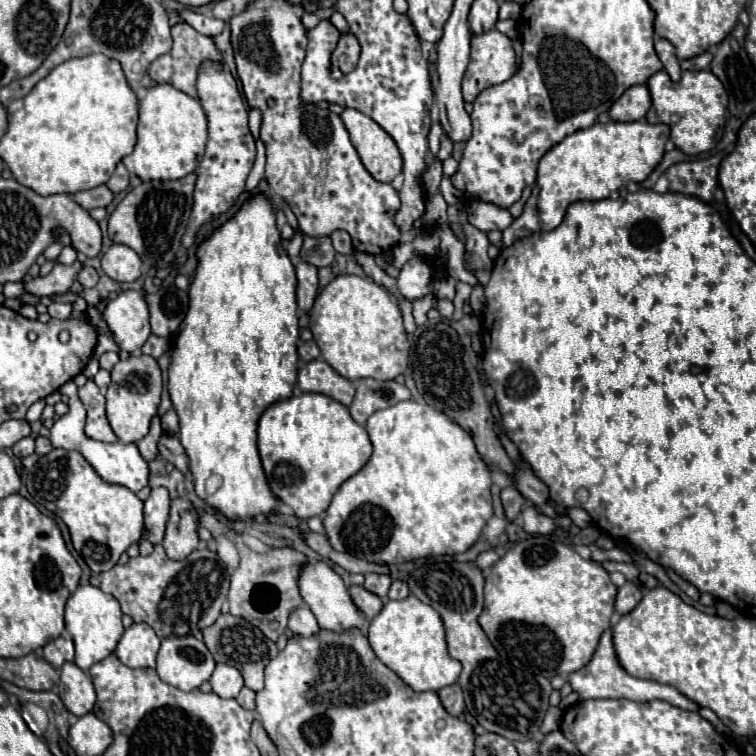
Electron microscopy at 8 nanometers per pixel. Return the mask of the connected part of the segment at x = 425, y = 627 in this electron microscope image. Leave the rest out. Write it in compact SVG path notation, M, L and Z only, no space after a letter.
M408 595L400 601L388 601L384 609L370 621L368 641L378 659L414 691L438 691L456 683L460 677L462 665L448 655L440 615L414 595Z

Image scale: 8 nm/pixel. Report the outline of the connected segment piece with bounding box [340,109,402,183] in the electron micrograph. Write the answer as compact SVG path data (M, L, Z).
M344 109L340 117L368 173L376 181L390 183L402 171L402 155L394 139L376 121L356 109Z

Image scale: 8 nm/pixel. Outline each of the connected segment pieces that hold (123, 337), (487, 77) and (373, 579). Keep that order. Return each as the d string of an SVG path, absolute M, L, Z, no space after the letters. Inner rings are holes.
M120 291L104 309L104 321L108 323L114 341L128 353L136 353L150 337L148 319L150 311L144 291Z
M490 29L482 35L472 35L470 63L464 73L462 94L473 102L480 91L496 83L504 83L516 73L516 53L508 35ZM472 95L472 99L468 99Z
M366 573L366 581L364 581L364 587L368 591L372 591L374 595L378 595L382 601L386 601L386 593L392 585L392 577L386 575L386 573Z

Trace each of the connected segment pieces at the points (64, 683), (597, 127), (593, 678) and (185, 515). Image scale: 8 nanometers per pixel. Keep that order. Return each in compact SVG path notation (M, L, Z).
M66 663L60 669L60 699L64 701L66 709L74 715L82 717L92 711L96 703L96 691L88 673L78 669L74 663Z
M648 121L594 123L588 129L568 135L540 159L538 181L532 189L532 197L528 199L524 213L504 231L504 247L510 247L516 239L540 231L540 227L542 231L556 229L562 223L570 203L606 199L614 191L620 191L626 181L642 183L662 161L668 139L668 125L652 125Z
M612 629L604 631L604 635L600 639L600 645L598 645L594 657L590 659L590 663L586 667L582 667L580 671L574 671L570 675L570 685L572 685L574 693L578 693L580 699L602 699L602 697L608 697L608 699L632 699L632 701L660 699L660 701L668 701L674 707L680 707L684 711L698 711L700 709L698 703L690 701L686 695L682 695L672 685L662 685L662 683L656 683L656 681L638 679L638 677L632 677L630 673L626 673L620 667L620 661L616 657L616 649L614 649L614 641L612 641Z
M186 499L172 501L170 519L164 535L164 549L170 559L174 561L186 559L192 551L198 549L200 539L196 535L196 525L198 525L198 513L194 505L188 503Z

